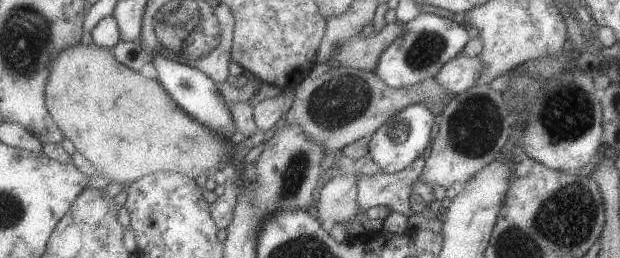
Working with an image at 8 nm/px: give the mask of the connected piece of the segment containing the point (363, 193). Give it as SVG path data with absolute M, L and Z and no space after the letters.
M419 154L415 162L411 162L405 169L397 173L377 172L375 175L357 173L360 182L359 206L367 212L373 206L387 206L393 212L403 216L411 216L408 196L411 184L420 178L423 170L425 154Z

